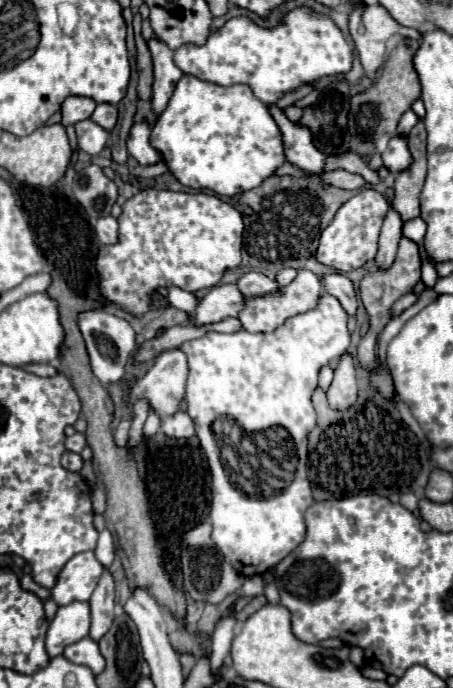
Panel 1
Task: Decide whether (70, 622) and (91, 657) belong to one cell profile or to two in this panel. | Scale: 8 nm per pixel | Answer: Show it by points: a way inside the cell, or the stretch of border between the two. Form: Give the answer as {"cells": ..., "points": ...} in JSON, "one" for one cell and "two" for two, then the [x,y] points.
{"cells":"two","points":[[63,655],[63,651],[70,644],[73,644],[78,640],[82,640],[82,638],[89,637]]}

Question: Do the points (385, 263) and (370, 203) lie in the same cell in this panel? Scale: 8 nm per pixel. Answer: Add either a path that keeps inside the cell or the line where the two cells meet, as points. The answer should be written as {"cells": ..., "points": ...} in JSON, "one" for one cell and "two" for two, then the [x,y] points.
{"cells":"two","points":[[372,264],[378,251],[378,240],[384,223],[384,218],[386,218],[386,214],[389,212],[389,209],[391,209]]}

